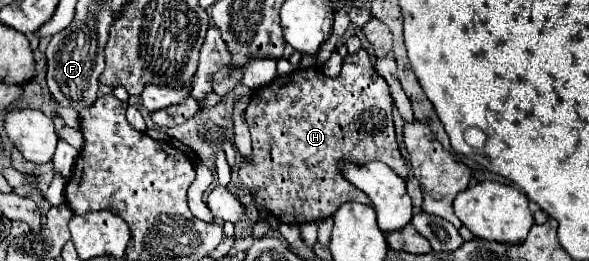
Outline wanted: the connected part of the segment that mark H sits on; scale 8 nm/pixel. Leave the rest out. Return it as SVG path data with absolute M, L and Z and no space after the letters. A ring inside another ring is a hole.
M366 50L348 54L336 80L324 76L318 68L294 70L288 76L278 76L270 86L260 88L252 94L244 116L252 134L254 158L250 164L240 164L238 178L250 192L256 194L256 202L270 210L270 214L276 216L280 222L318 222L326 216L332 216L344 202L370 204L370 200L360 190L350 186L340 176L336 168L338 158L348 158L356 164L380 160L388 164L400 178L408 178L410 174L410 166L406 166L394 134L392 96L388 84L384 82L384 78L380 78L380 74L376 74Z

